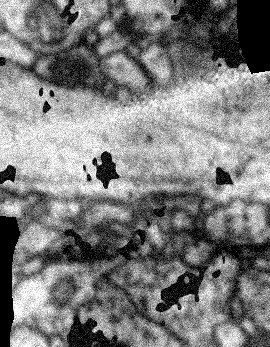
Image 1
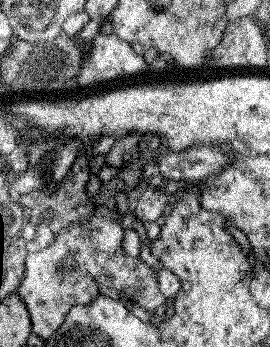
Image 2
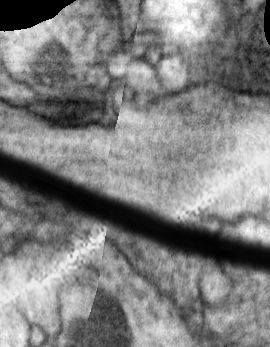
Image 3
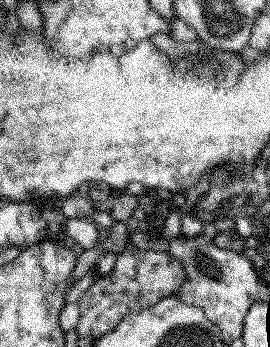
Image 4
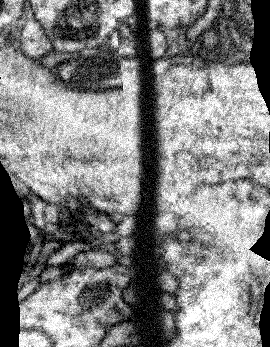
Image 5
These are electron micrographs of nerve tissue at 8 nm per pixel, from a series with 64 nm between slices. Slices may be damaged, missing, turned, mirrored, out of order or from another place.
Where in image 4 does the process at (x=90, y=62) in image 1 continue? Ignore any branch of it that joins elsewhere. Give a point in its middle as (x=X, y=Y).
(x=205, y=71)

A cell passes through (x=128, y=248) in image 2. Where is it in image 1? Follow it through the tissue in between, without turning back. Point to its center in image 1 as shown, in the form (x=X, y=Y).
(x=195, y=254)

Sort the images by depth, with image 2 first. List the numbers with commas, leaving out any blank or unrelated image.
2, 4, 5, 3, 1

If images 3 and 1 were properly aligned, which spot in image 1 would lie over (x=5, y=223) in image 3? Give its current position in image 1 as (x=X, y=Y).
(x=40, y=235)

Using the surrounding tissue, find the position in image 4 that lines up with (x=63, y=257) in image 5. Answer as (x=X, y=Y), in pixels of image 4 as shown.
(x=239, y=238)

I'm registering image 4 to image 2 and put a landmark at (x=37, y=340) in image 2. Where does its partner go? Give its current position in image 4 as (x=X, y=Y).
(x=236, y=336)

